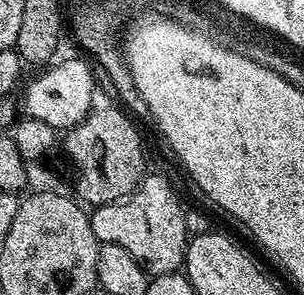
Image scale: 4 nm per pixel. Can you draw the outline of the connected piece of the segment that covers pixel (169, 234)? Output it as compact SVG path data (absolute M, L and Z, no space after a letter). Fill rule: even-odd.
M161 173L142 177L137 189L123 201L98 205L89 213L91 231L101 245L123 247L150 275L176 273L185 263L187 234L184 227L186 206L181 206L173 185Z

